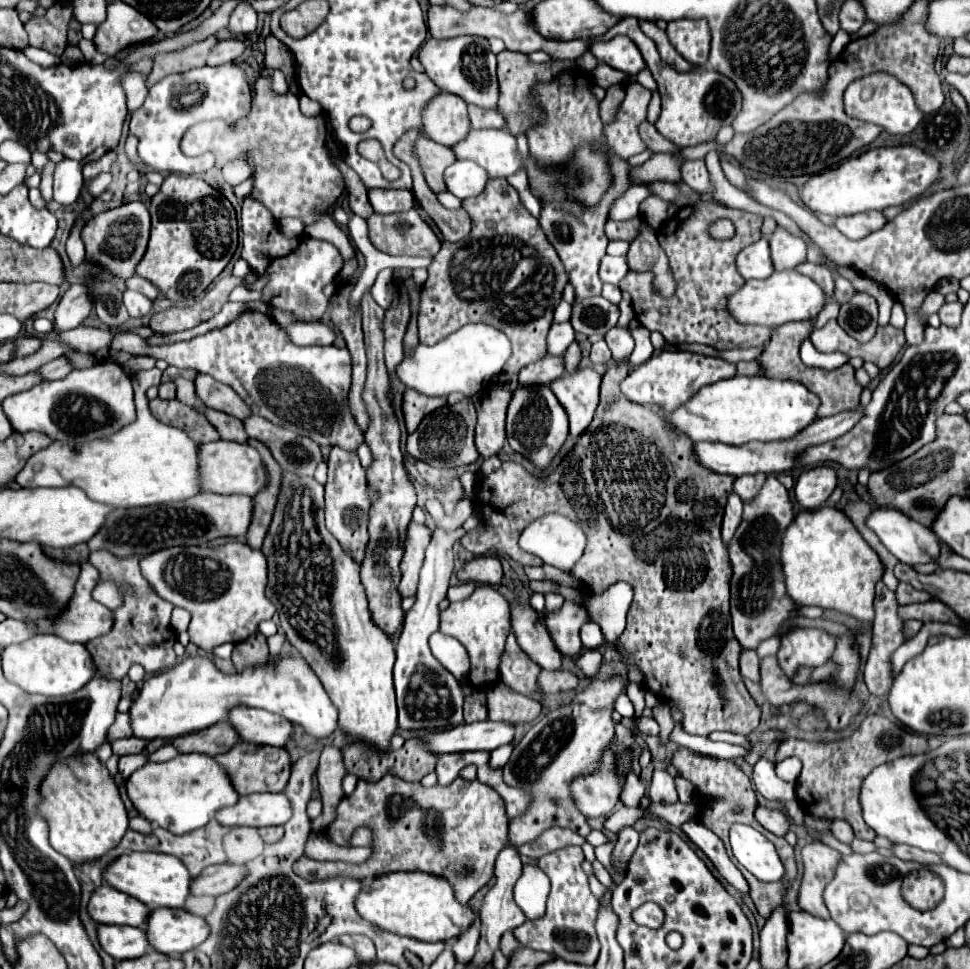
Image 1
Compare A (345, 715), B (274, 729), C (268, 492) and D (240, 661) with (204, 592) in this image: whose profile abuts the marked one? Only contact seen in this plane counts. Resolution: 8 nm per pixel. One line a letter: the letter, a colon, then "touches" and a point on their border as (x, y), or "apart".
A: touches (266, 582)
B: apart
C: touches (250, 545)
D: touches (247, 639)

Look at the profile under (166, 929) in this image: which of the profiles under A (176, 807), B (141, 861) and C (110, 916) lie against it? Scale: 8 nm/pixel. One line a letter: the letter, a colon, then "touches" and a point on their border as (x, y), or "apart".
A: apart
B: touches (166, 907)
C: touches (147, 918)

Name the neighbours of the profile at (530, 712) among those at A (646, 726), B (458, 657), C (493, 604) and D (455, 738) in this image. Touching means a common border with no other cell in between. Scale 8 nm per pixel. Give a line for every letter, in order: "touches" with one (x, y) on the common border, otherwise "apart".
A: apart
B: apart
C: touches (492, 686)
D: touches (501, 721)

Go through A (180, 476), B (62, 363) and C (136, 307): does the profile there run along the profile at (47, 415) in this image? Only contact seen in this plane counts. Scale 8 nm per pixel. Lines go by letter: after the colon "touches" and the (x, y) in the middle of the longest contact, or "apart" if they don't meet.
A: touches (115, 431)
B: touches (58, 379)
C: apart

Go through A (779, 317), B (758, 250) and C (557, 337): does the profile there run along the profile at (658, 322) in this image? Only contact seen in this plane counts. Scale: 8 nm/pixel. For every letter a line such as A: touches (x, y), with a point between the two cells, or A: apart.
A: touches (735, 319)
B: touches (736, 258)
C: apart

